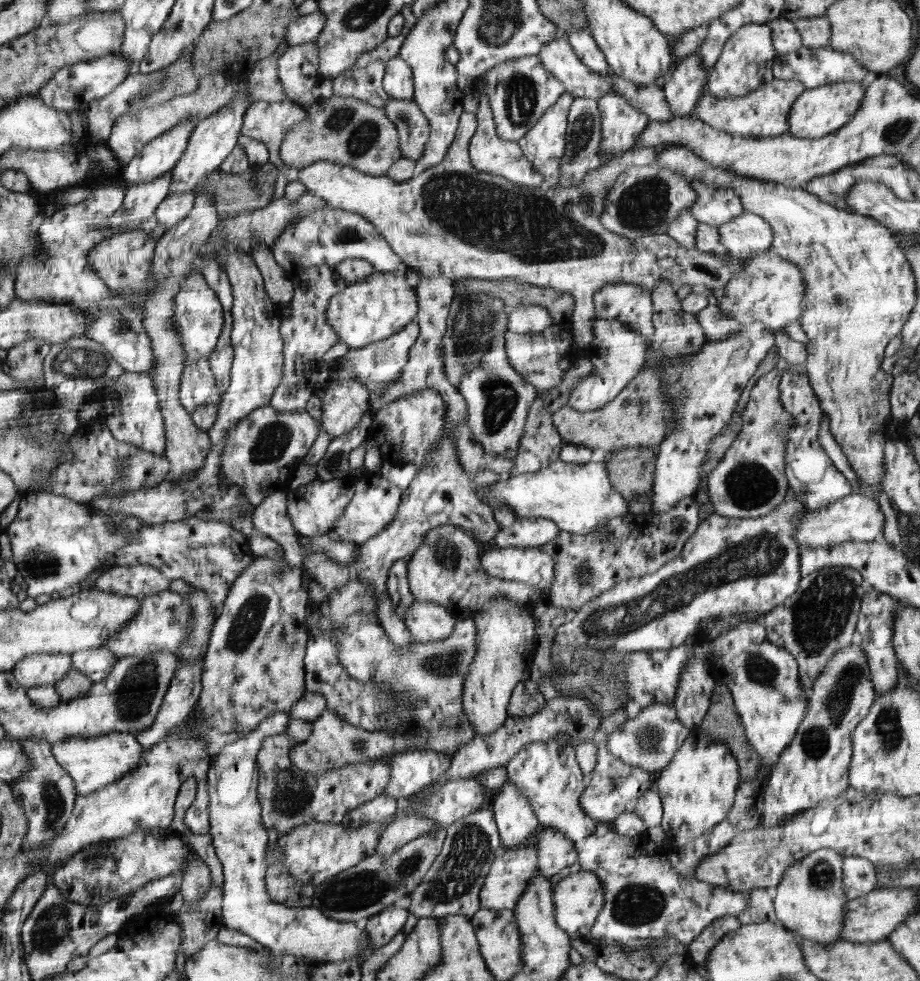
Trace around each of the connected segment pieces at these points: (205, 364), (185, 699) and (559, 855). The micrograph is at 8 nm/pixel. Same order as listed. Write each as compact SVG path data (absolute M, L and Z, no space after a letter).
M208 358L186 366L182 375L181 404L188 413L192 414L201 404L218 406L222 399L223 394L220 393Z
M178 663L176 675L154 726L136 732L136 737L144 749L158 744L192 714L203 690L202 674L203 667L200 663Z
M540 826L538 843L539 870L544 877L550 879L560 870L574 866L579 862L578 850L568 837L551 827Z

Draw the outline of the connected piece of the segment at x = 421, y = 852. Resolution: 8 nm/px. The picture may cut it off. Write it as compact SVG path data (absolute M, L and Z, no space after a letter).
M445 827L425 832L404 847L398 848L388 858L373 854L356 867L332 876L330 880L315 886L311 906L324 916L344 923L358 923L380 913L396 900L410 896L414 888L420 885L434 860L441 854L446 833Z

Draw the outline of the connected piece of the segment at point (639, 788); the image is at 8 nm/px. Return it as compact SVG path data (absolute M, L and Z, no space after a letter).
M625 706L620 707L615 714L605 718L599 724L596 734L597 738L595 739L598 745L596 766L591 772L591 779L587 783L587 788L579 800L579 803L583 805L583 811L587 812L588 816L606 824L612 824L613 820L616 820L620 814L628 810L646 791L650 790L652 780L654 780L654 773L645 771L634 765L626 764L608 750L608 737L629 719L624 709Z

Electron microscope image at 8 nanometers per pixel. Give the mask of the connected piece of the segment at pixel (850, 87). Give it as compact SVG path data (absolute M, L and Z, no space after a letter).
M870 77L863 82L844 82L828 84L815 89L804 89L792 103L788 115L787 130L796 138L822 138L842 128L859 109Z

